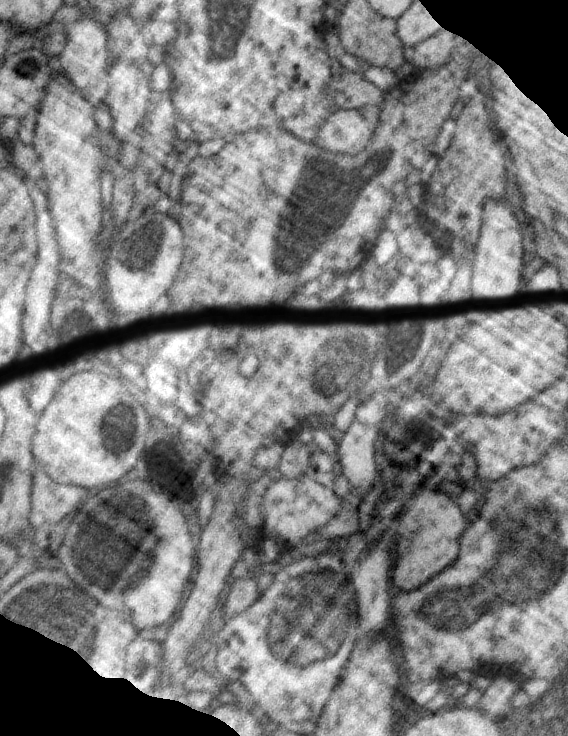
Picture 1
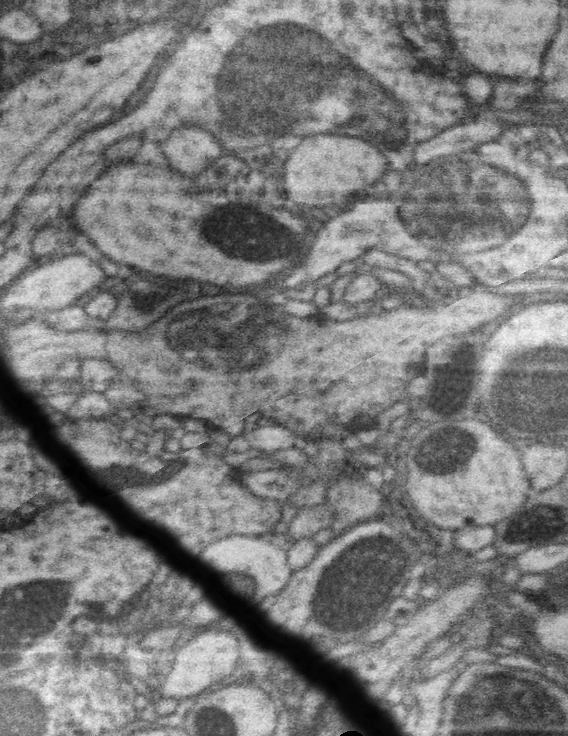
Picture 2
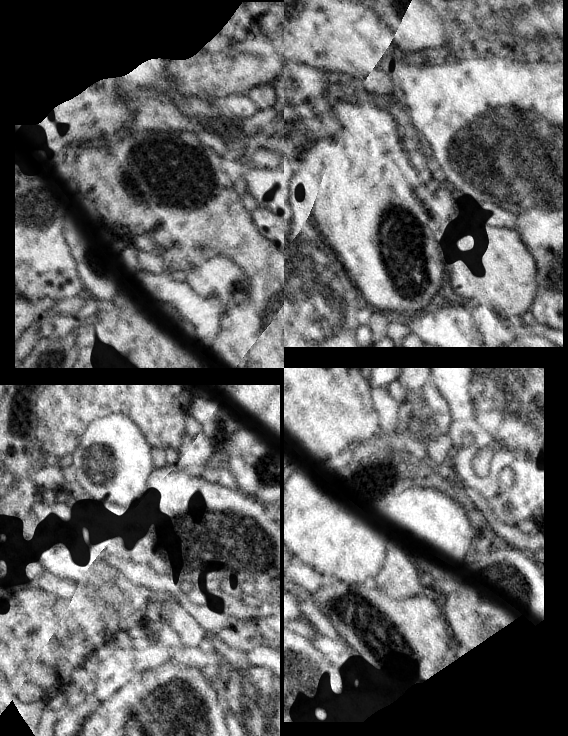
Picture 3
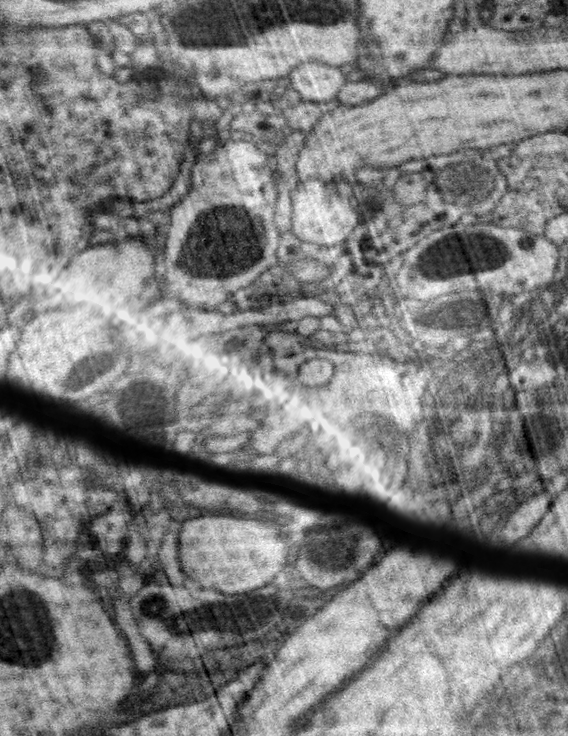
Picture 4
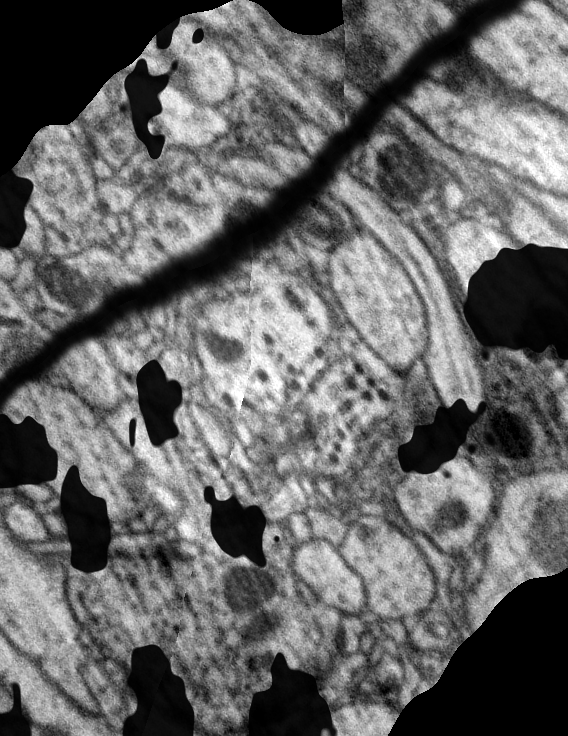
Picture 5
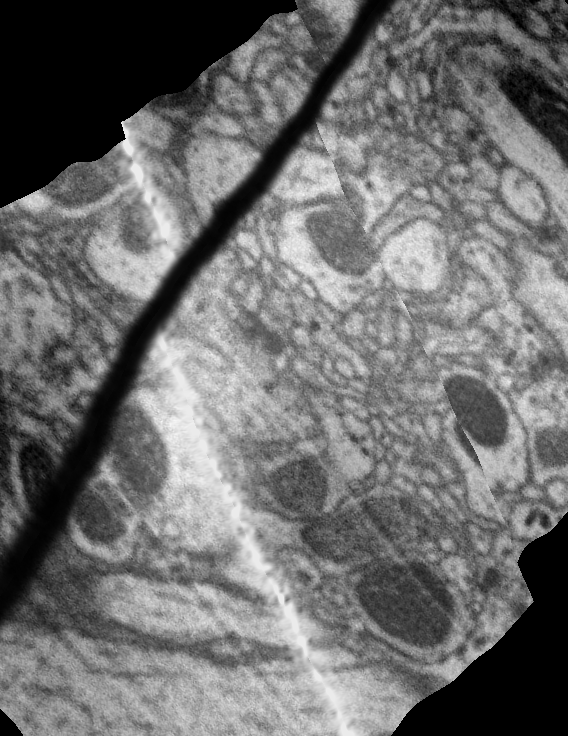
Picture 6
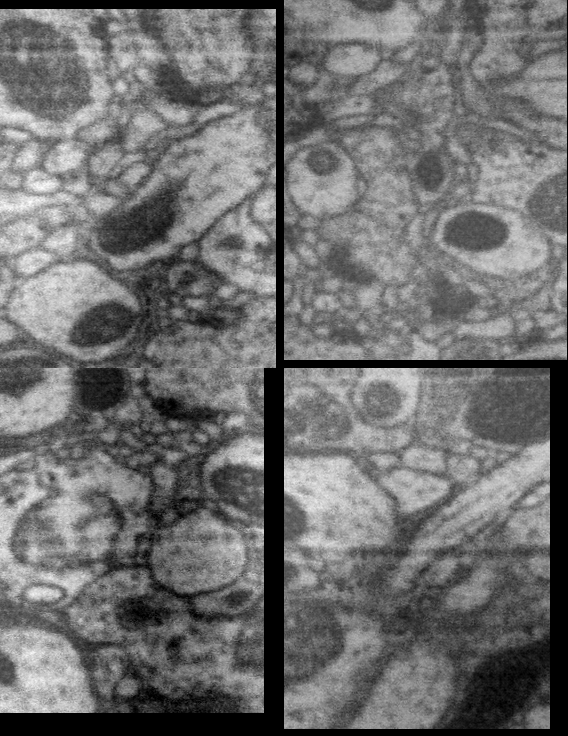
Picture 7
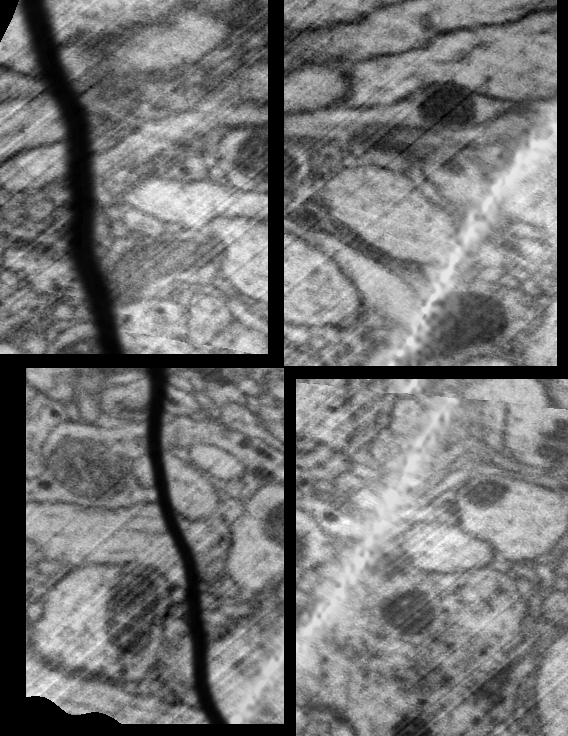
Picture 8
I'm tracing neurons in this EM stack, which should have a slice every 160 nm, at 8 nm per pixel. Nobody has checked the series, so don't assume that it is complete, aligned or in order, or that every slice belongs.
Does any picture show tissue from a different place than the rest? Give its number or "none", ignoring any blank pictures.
none

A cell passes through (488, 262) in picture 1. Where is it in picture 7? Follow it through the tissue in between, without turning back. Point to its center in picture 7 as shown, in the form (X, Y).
(415, 491)

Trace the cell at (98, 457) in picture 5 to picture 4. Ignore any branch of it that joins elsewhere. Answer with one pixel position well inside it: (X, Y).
(419, 120)

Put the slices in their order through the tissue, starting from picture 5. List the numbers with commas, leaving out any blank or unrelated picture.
5, 8, 4, 6, 7, 3, 2, 1

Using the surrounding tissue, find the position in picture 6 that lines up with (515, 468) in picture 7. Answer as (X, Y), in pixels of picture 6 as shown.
(338, 630)

